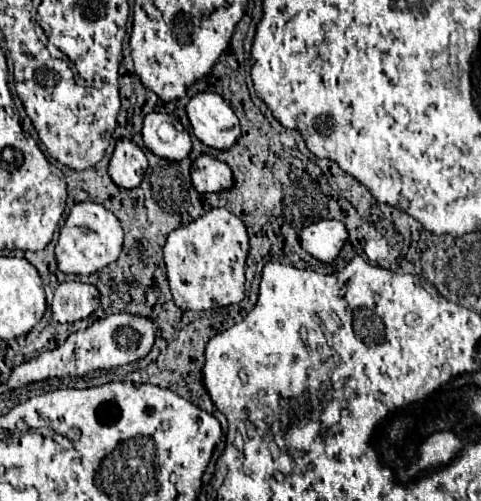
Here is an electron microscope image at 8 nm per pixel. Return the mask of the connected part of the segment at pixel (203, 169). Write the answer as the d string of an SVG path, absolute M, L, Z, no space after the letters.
M200 154L192 166L192 184L198 192L222 192L232 188L232 170L228 168L226 162L210 156L210 154Z

